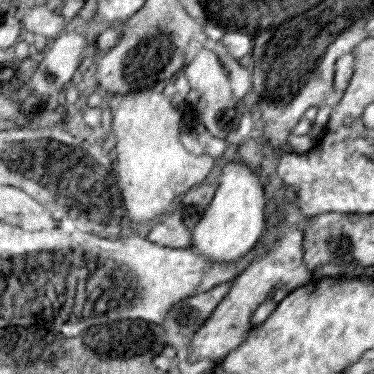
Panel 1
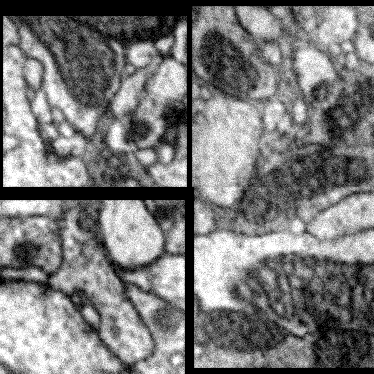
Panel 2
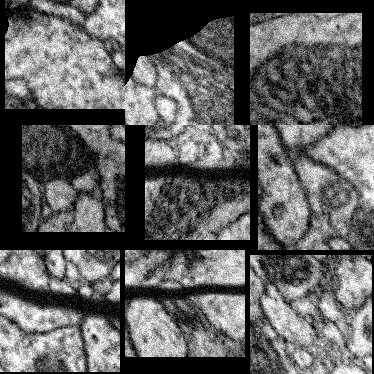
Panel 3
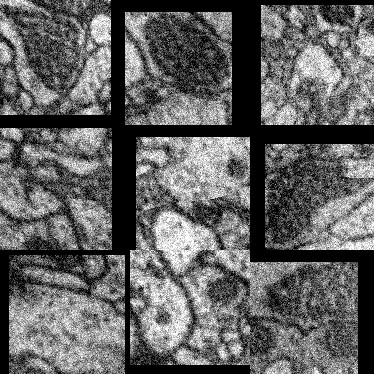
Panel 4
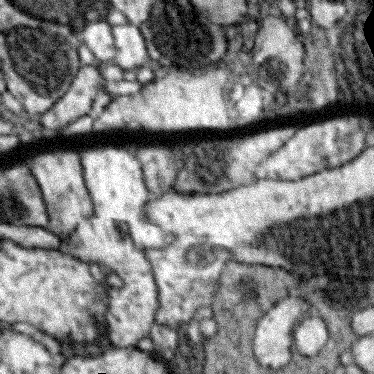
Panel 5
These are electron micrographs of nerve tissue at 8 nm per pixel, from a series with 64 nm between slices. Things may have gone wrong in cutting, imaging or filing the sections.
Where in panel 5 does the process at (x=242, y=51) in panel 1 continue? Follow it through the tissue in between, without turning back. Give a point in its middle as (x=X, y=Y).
(x=98, y=36)

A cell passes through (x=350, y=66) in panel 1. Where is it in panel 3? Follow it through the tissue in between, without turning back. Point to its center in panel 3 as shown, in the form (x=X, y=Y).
(x=167, y=108)

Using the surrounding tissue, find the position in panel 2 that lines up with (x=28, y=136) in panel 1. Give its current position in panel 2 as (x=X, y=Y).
(x=342, y=151)

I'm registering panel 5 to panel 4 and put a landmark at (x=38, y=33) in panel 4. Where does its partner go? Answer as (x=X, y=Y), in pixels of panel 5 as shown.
(x=22, y=44)

